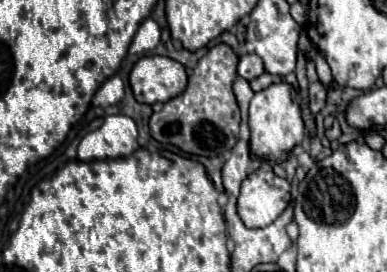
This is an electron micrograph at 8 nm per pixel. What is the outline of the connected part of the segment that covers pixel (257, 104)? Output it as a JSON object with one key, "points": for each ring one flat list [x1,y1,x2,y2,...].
{"points":[[288,83,270,85,262,93,256,93,250,103,250,145,252,153,262,161,284,161,296,145,302,143,306,127,302,119,302,109,298,105,296,91]]}

